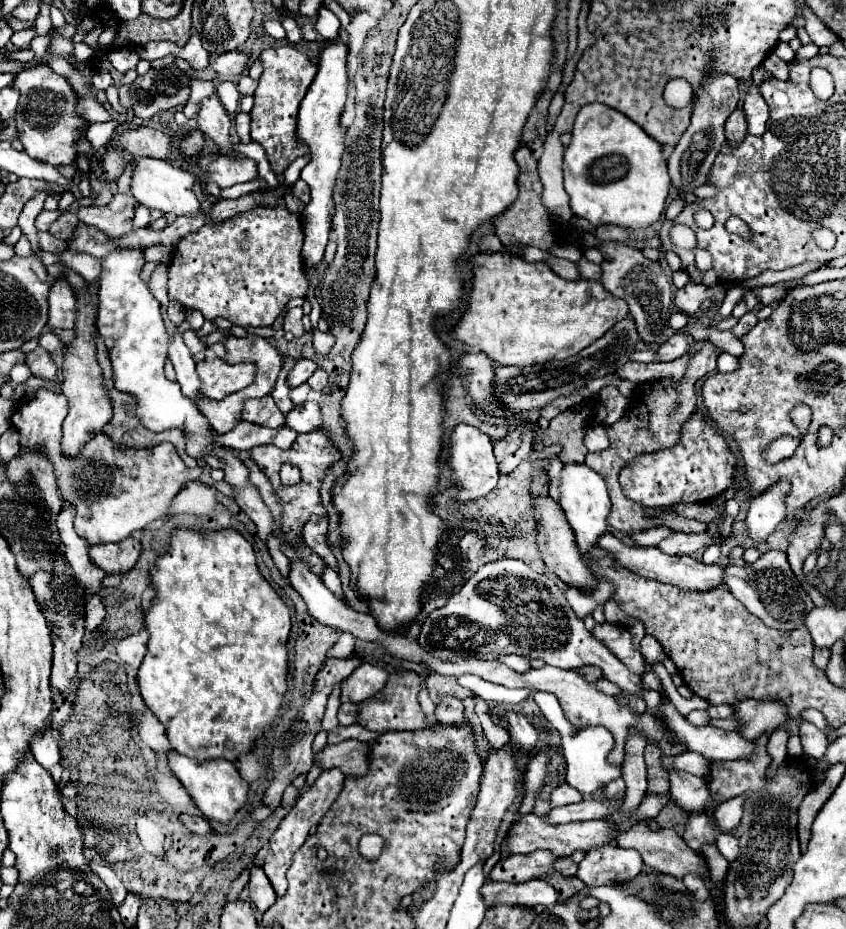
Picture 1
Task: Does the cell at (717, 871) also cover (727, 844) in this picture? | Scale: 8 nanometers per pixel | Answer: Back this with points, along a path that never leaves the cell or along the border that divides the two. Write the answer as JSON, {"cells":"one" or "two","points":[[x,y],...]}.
{"cells":"two","points":[[714,843],[719,848],[721,855],[725,857],[725,859],[730,864]]}

